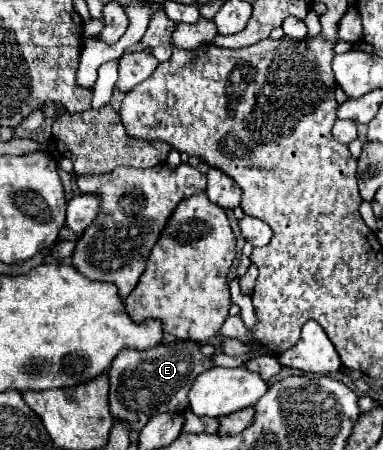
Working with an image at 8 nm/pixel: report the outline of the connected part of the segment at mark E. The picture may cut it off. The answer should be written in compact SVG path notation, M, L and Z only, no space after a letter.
M174 342L174 348L168 344L160 344L148 352L124 350L116 356L108 370L110 390L108 390L108 406L114 422L122 422L130 432L140 432L152 414L166 412L182 412L188 408L188 390L196 376L204 370L212 368L210 358L202 356L200 344L196 342Z

